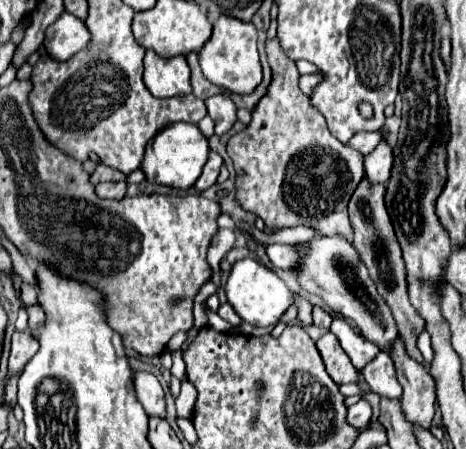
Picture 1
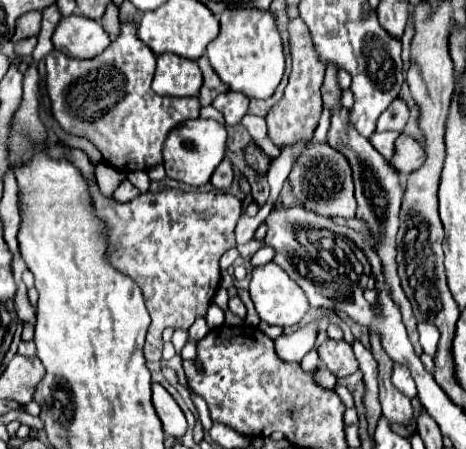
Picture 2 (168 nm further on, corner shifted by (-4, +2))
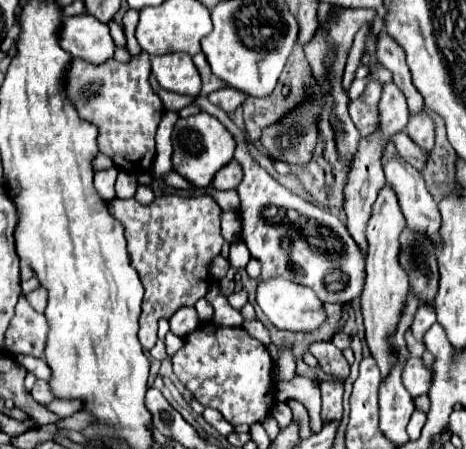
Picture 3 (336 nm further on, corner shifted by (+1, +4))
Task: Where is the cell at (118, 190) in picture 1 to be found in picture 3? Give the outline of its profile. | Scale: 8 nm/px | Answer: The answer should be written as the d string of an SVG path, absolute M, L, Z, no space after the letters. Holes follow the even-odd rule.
M120 170L118 180L116 180L116 198L132 198L136 192L136 186L138 186L136 176Z

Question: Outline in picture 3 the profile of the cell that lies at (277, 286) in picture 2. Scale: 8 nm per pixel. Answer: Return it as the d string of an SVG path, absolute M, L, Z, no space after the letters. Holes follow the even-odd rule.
M272 278L272 280L258 280L256 288L256 304L262 308L266 318L282 330L298 332L298 330L314 330L318 328L324 320L326 314L322 310L322 302L316 298L316 294L300 284L292 284L290 280L282 278Z

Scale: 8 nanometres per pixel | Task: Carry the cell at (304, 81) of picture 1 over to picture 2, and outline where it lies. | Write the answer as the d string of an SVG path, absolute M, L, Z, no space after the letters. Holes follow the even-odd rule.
M327 64L327 72L325 72L325 82L321 86L321 94L323 94L323 108L331 110L331 128L327 134L327 144L341 152L351 170L353 170L353 182L355 182L355 198L357 198L357 218L363 218L365 222L369 222L369 230L373 230L373 234L377 234L377 256L381 258L383 264L383 274L385 274L385 282L389 286L389 290L393 290L393 300L397 302L405 328L407 328L407 336L411 340L411 344L419 344L419 336L417 336L417 320L413 316L411 304L405 298L405 294L401 292L401 284L397 278L397 262L395 262L395 234L399 228L399 210L401 210L401 198L403 198L403 186L399 180L397 170L389 164L389 160L385 160L369 142L369 138L361 136L355 126L349 120L349 110L341 108L339 100L341 100L341 88L337 82L337 72L339 68L335 64Z

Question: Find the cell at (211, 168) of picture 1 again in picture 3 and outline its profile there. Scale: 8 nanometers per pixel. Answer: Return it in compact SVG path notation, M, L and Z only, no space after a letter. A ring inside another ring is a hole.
M232 160L224 168L220 168L220 172L216 172L212 186L216 190L232 190L240 184L240 180L242 180L242 168L236 160Z

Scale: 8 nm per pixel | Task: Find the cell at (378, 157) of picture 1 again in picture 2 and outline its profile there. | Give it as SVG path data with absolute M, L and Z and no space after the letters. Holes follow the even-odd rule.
M401 134L397 138L397 154L389 162L393 168L397 168L397 172L411 174L425 162L425 150L417 138Z

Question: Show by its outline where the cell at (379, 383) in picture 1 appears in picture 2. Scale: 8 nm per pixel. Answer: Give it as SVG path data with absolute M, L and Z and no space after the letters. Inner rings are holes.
M395 364L393 366L393 384L409 398L417 396L417 388L415 388L415 380L411 378L411 372L407 366L403 364Z

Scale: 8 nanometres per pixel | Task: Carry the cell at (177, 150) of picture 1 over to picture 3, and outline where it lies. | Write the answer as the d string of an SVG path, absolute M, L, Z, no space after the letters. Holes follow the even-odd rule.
M200 112L196 116L178 118L176 128L172 132L172 148L172 168L194 186L208 186L214 174L232 160L236 144L234 136L224 128L224 124L216 116Z

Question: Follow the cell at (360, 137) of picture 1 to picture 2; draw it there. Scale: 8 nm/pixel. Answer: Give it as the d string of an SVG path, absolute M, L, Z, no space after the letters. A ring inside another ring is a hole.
M375 132L369 140L373 142L373 146L389 160L389 158L393 158L393 154L395 154L395 140L397 140L397 132Z

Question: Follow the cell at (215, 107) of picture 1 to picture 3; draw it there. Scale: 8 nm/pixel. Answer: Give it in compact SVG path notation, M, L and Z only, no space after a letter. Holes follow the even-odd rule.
M222 88L222 90L216 90L208 96L208 100L222 108L224 112L234 112L238 106L242 106L242 102L246 100L246 94L240 92L240 90L234 90L234 88Z

